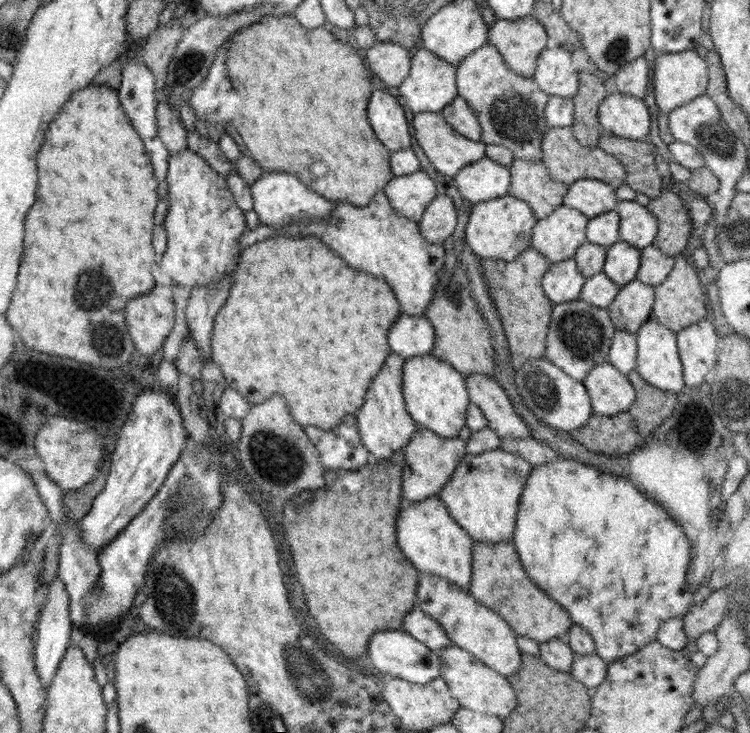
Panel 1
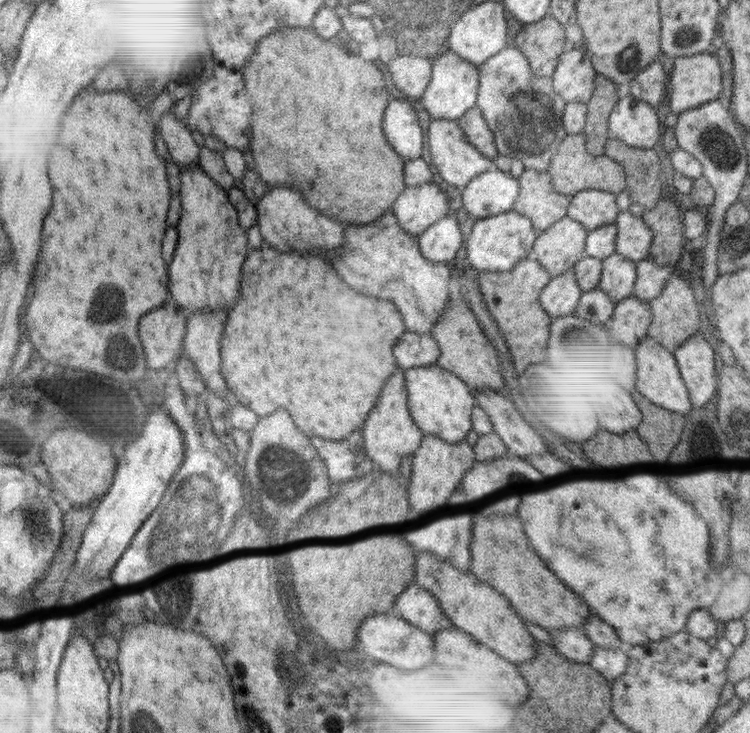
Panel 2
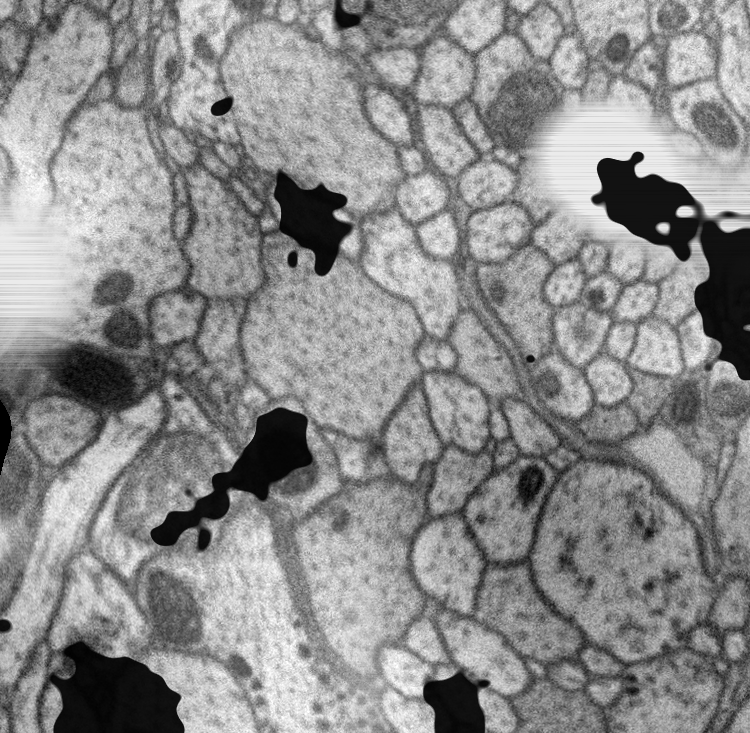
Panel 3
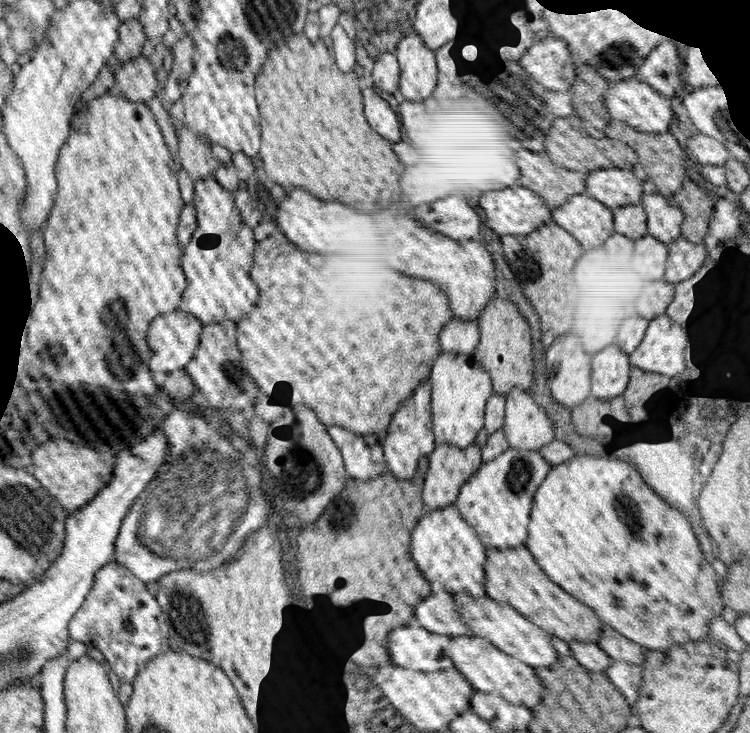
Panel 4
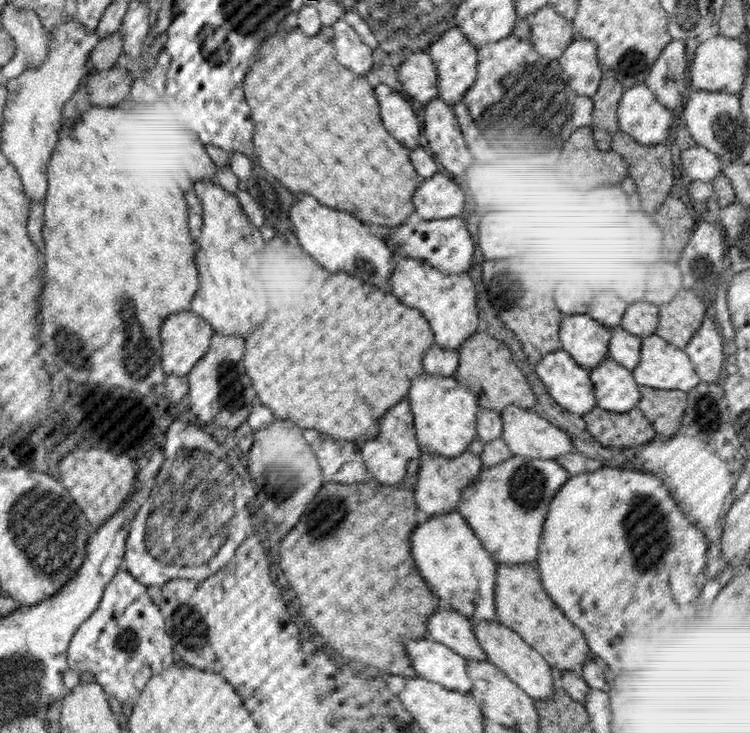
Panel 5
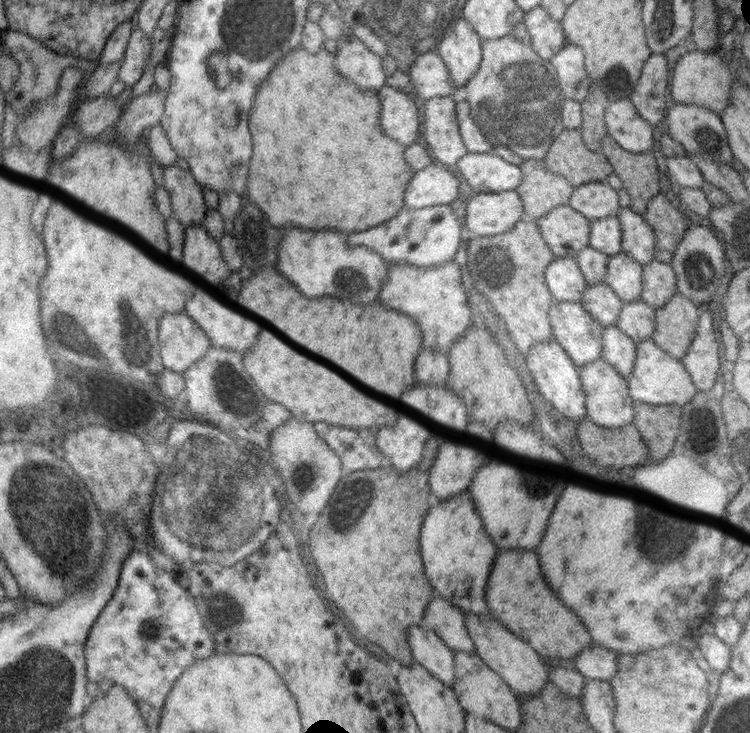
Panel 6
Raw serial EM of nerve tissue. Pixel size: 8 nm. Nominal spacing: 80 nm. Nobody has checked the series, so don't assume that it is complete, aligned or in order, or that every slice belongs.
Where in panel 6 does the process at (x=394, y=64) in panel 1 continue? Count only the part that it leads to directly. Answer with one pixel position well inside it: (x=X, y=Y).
(x=431, y=75)

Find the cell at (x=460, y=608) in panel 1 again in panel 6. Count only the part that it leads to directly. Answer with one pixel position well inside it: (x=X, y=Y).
(x=518, y=665)

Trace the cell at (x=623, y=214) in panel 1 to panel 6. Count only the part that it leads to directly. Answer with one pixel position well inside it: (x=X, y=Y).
(x=638, y=240)

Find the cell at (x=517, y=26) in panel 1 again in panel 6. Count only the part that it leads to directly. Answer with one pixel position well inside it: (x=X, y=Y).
(x=547, y=38)

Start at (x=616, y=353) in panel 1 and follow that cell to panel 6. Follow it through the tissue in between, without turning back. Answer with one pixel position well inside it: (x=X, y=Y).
(x=618, y=347)

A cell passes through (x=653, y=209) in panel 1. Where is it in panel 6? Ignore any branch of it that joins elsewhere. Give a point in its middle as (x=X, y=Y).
(x=667, y=219)

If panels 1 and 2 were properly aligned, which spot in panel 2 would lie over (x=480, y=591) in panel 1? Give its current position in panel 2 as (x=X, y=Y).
(x=477, y=562)

